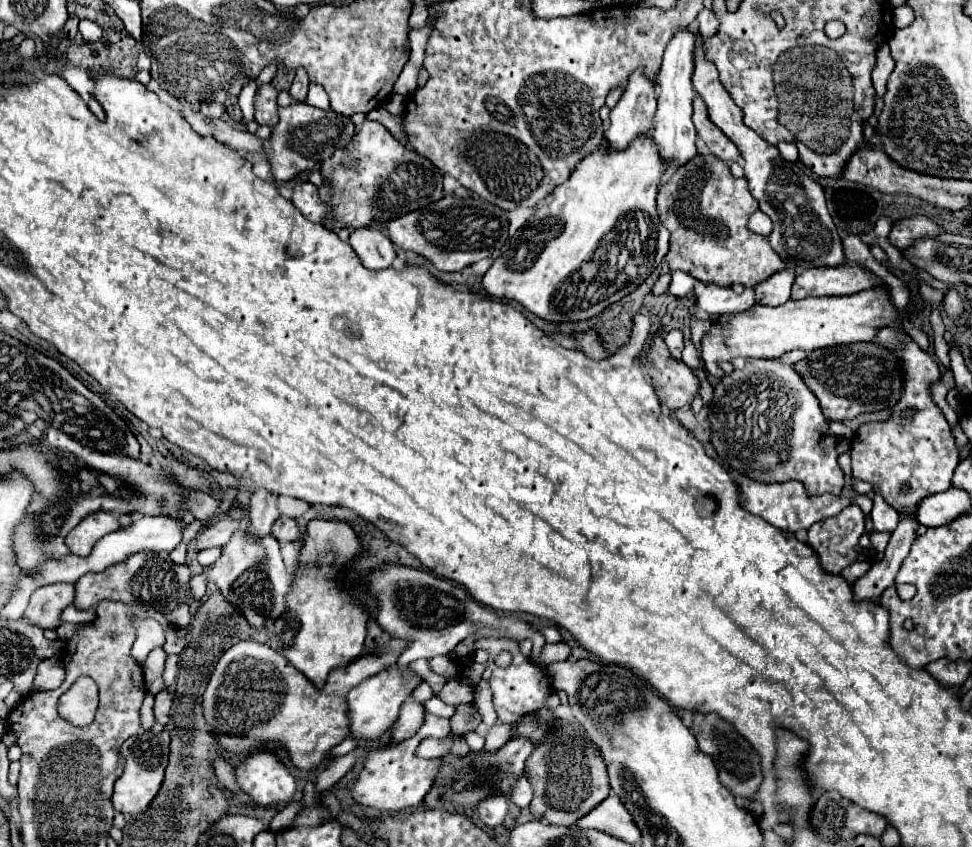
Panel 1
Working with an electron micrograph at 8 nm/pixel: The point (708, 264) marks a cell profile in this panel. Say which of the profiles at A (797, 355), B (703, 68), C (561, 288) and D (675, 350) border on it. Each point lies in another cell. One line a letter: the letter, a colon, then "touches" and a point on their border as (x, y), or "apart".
A: apart
B: touches (750, 192)
C: touches (661, 223)
D: apart

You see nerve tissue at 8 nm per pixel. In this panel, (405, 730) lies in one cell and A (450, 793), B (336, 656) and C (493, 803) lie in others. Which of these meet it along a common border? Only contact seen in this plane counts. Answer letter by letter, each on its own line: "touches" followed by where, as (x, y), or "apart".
A: apart
B: apart
C: apart

